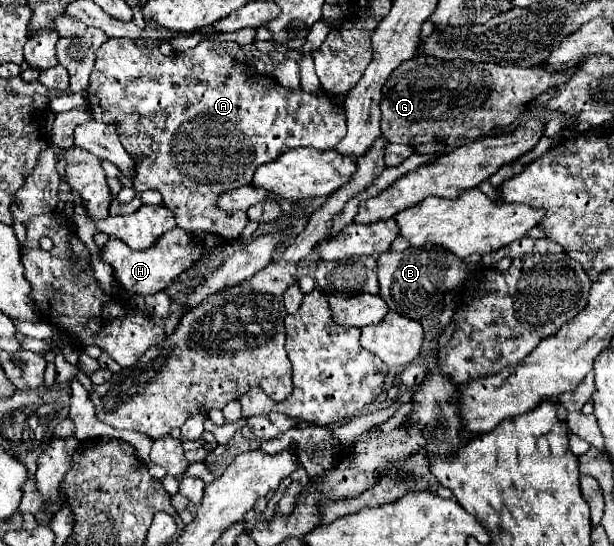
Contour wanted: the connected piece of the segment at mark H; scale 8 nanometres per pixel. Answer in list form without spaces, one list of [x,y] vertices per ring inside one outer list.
[[[174,227],[144,251],[134,251],[120,239],[110,239],[106,247],[102,247],[100,257],[114,269],[114,279],[122,289],[136,295],[150,295],[156,291],[164,291],[172,281],[178,279],[180,273],[184,273],[196,259],[200,259],[202,247],[194,243],[194,237],[190,233]]]

